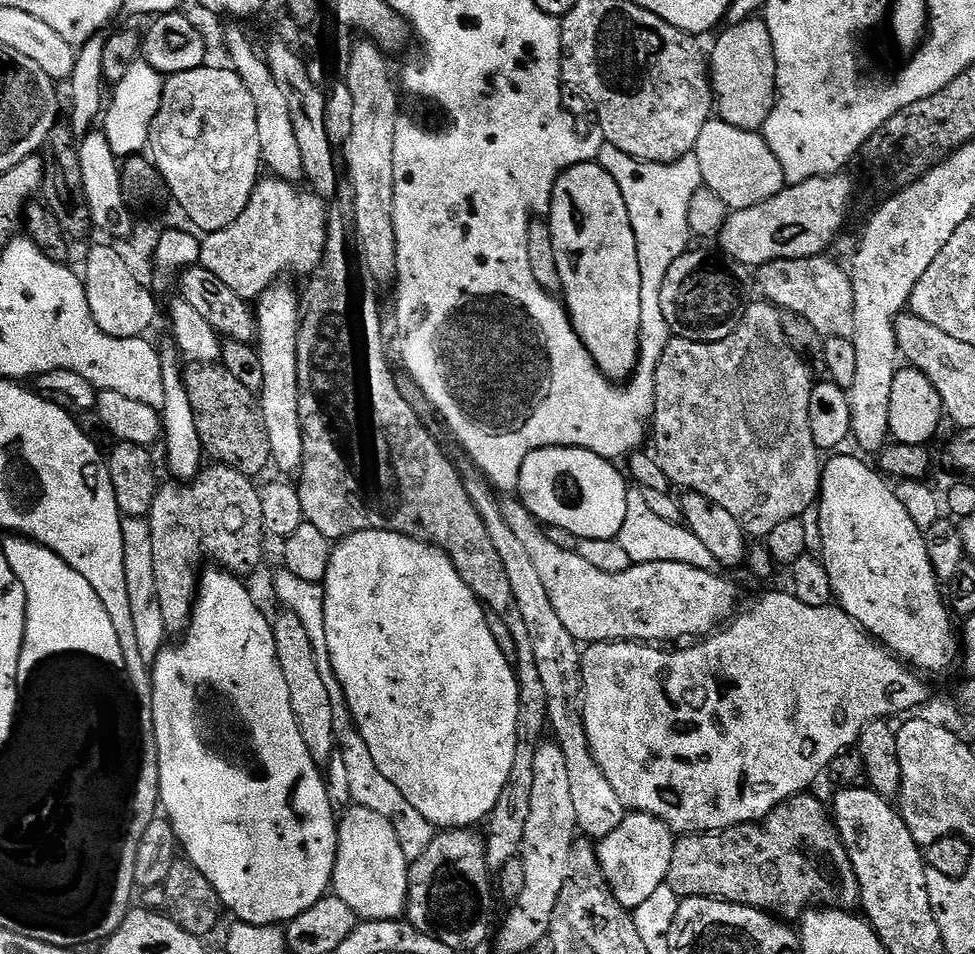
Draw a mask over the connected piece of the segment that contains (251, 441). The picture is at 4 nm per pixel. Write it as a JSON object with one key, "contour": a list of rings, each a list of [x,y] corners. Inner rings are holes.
{"contour":[[[189,363],[184,368],[184,385],[186,394],[190,394],[190,406],[194,410],[194,422],[198,426],[198,438],[205,453],[213,456],[217,465],[225,468],[233,468],[244,473],[249,478],[256,478],[256,475],[263,470],[272,460],[270,442],[266,434],[264,419],[260,413],[260,406],[257,397],[234,374],[230,374],[219,363],[215,364],[193,364]]]}

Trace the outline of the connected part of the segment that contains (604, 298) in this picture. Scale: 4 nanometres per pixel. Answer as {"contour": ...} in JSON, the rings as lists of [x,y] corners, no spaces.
{"contour":[[[592,163],[569,171],[556,185],[550,201],[552,245],[564,283],[562,298],[574,330],[605,376],[624,382],[642,360],[643,280],[626,198],[607,170]]]}

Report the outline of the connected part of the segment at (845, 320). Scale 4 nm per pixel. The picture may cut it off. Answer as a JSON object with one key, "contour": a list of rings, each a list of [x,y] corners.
{"contour":[[[827,255],[811,256],[808,260],[779,260],[759,269],[758,284],[764,287],[764,292],[769,301],[785,313],[793,312],[801,316],[812,328],[821,332],[821,337],[830,336],[847,337],[855,330],[855,290],[853,277],[847,276],[834,261],[828,260]]]}

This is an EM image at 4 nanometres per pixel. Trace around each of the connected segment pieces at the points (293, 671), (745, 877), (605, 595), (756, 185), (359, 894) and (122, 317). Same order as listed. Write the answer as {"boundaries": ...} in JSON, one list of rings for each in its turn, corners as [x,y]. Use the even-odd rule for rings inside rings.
{"boundaries":[[[[287,610],[281,613],[277,620],[271,621],[271,626],[274,646],[282,666],[282,678],[286,678],[286,686],[290,690],[290,706],[294,710],[298,730],[302,730],[302,742],[306,742],[306,750],[310,750],[314,762],[324,766],[331,761],[338,748],[334,730],[334,706],[330,706],[330,694],[322,682],[316,650],[310,634],[306,632],[306,626],[302,626],[302,618]]],[[[797,794],[761,822],[739,824],[718,833],[686,834],[676,841],[667,887],[681,899],[710,897],[775,914],[781,921],[799,921],[813,906],[852,910],[860,903],[860,886],[850,854],[826,804],[813,794]]],[[[516,498],[505,499],[502,504],[508,525],[518,534],[530,558],[534,558],[534,566],[546,585],[550,602],[554,602],[554,610],[558,610],[558,618],[562,618],[566,630],[570,630],[577,643],[590,645],[630,640],[667,644],[683,636],[707,637],[733,619],[737,611],[736,588],[720,574],[682,562],[633,564],[624,573],[602,572],[577,552],[554,546],[540,521],[528,513],[527,506],[519,499],[512,499]]],[[[713,127],[698,145],[703,187],[717,195],[729,209],[738,212],[756,210],[775,201],[775,196],[786,188],[780,156],[772,151],[765,137],[764,140],[760,137],[759,131],[747,132],[741,128],[719,127]]],[[[352,806],[345,816],[343,813],[339,817],[336,833],[336,874],[331,887],[334,895],[346,902],[361,921],[401,919],[408,906],[410,862],[402,854],[402,842],[398,842],[394,826],[382,814],[374,814],[374,810]]],[[[100,244],[88,252],[88,265],[82,271],[86,298],[94,322],[114,338],[143,337],[156,320],[156,300],[151,291],[143,288],[122,263],[114,246]]]]}

